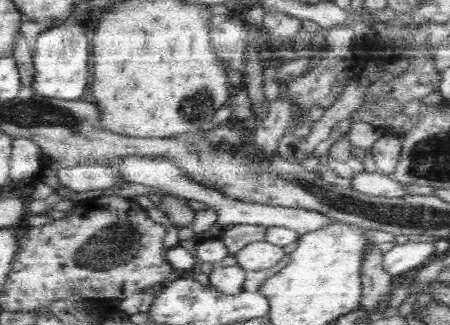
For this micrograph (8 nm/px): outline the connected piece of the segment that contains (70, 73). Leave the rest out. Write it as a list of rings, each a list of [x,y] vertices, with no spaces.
[[[73,17],[64,24],[45,27],[33,41],[34,78],[31,79],[31,86],[45,98],[81,99],[87,93],[91,52],[87,30],[77,23],[78,19]]]

